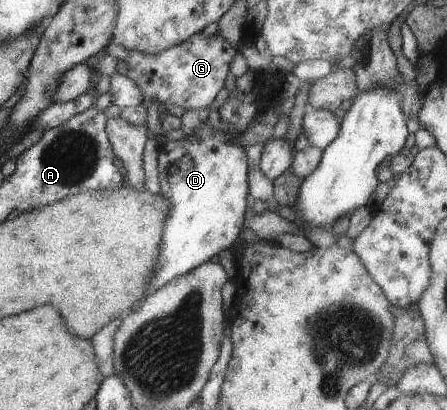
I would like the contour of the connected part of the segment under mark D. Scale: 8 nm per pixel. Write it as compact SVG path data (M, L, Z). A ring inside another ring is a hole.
M264 70L257 76L257 83L251 91L242 93L236 89L221 105L221 121L227 123L229 129L211 129L205 122L192 131L189 139L166 141L159 145L160 195L169 201L171 209L163 223L155 269L153 273L149 271L151 277L143 297L131 307L130 312L143 307L145 299L175 277L193 271L223 249L232 248L239 237L247 213L249 161L245 155L246 147L237 145L233 139L244 134L258 112L265 113L276 104L276 94L281 91L283 83L282 76L270 75Z

